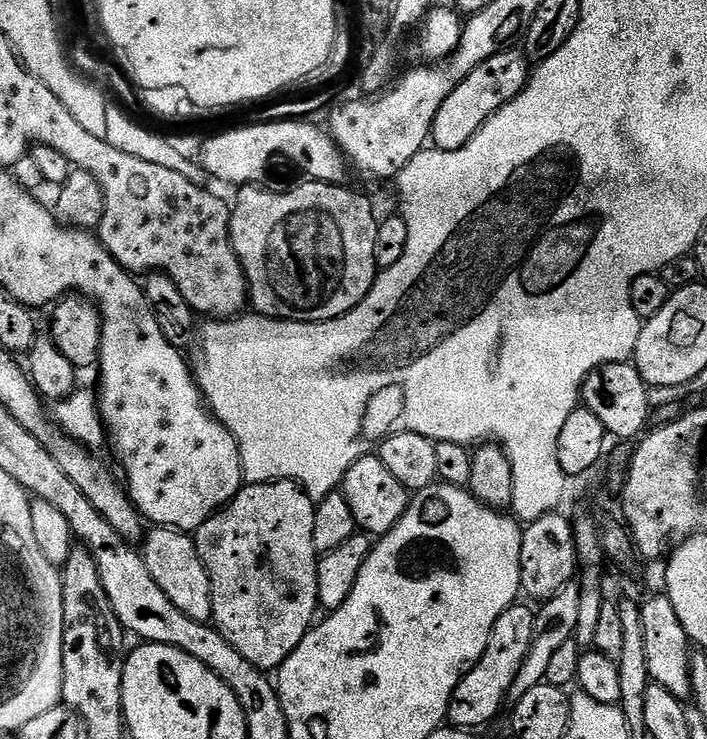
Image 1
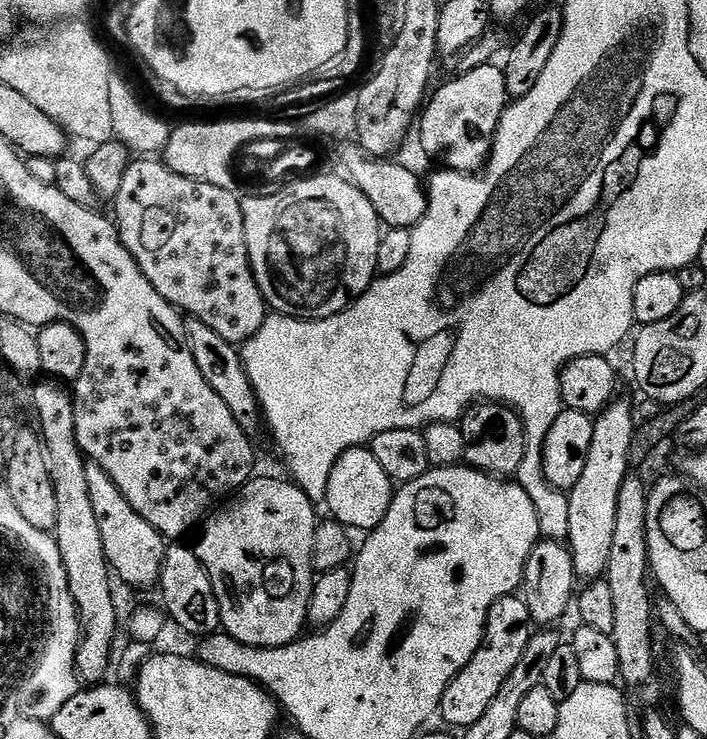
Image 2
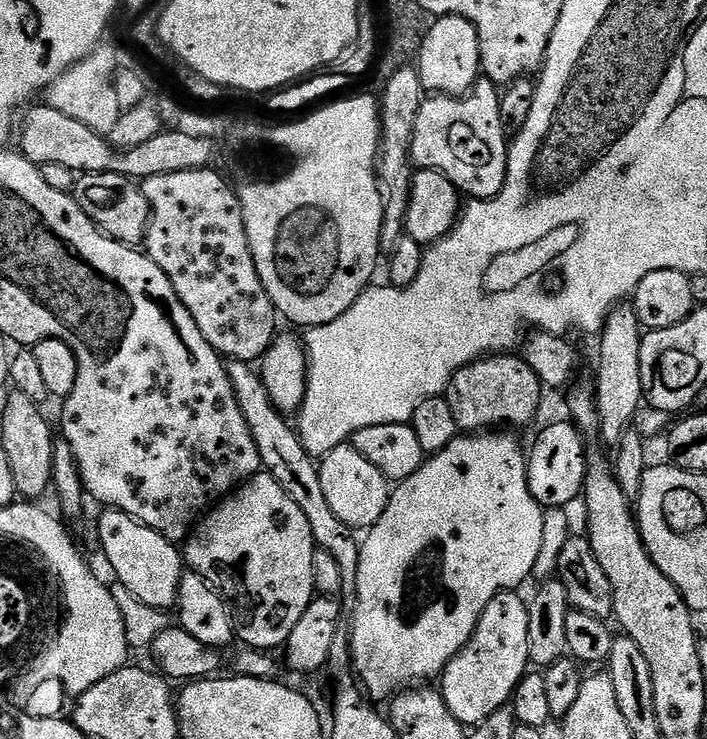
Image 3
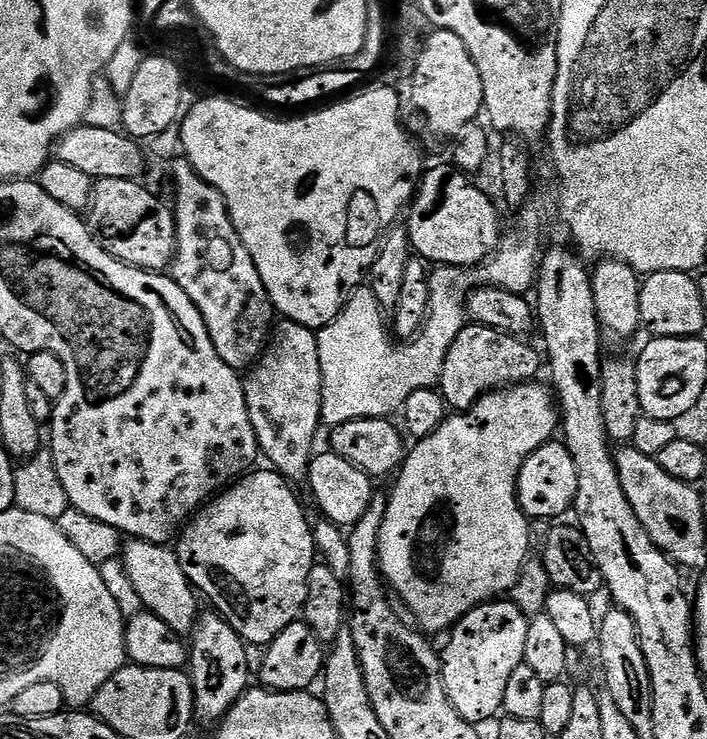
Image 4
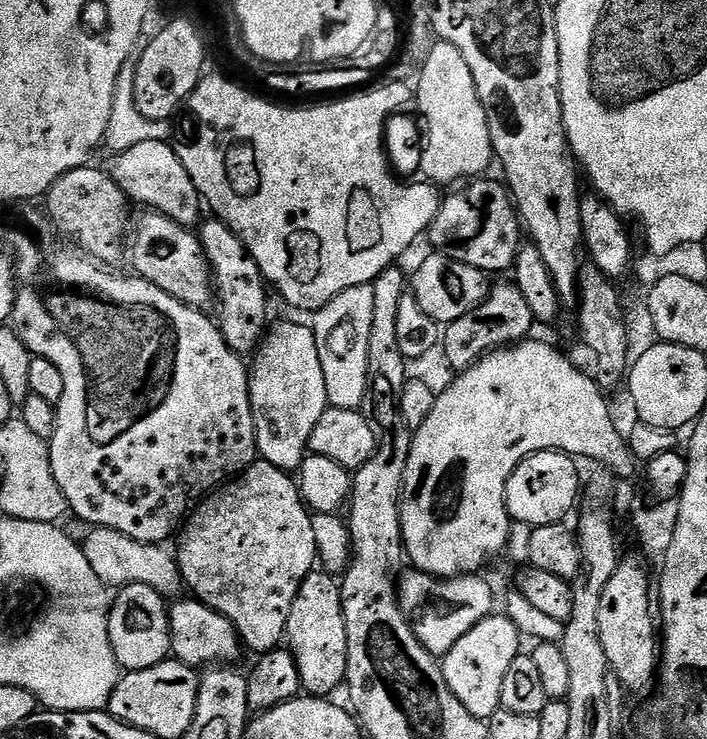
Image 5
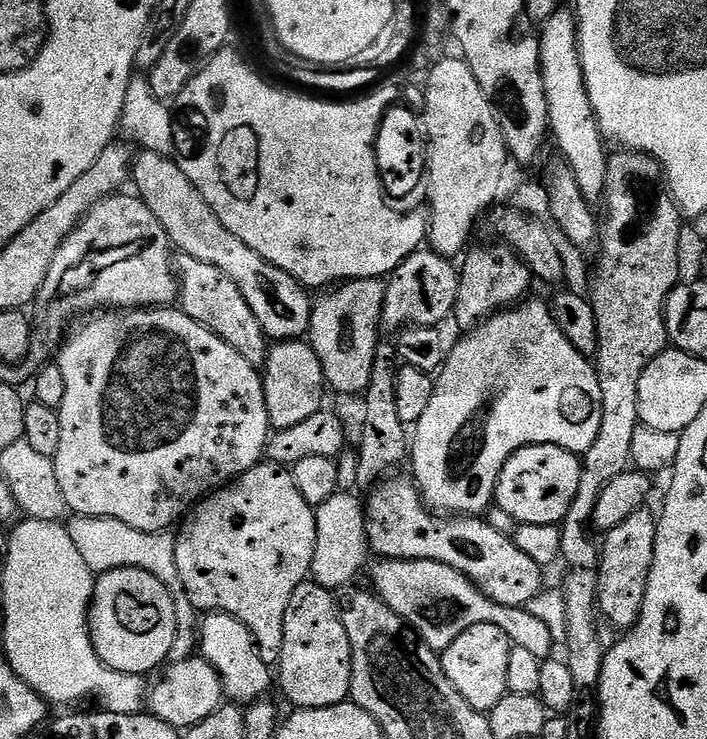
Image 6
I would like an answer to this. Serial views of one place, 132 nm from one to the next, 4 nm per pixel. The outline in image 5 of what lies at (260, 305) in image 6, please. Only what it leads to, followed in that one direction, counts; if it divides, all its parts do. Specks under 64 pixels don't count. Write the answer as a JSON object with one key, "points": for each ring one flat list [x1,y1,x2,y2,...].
{"points":[[168,140,138,142,138,146,130,146,130,150,117,152,111,159,112,180,133,205,144,204,140,206,166,214,166,218,190,229,195,229,201,223,200,191,194,186,190,174,186,174,186,166,182,166,175,147]]}

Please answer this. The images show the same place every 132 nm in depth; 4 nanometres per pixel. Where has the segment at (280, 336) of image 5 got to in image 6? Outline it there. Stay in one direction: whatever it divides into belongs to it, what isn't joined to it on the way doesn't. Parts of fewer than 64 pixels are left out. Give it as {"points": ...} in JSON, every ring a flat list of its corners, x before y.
{"points":[[295,340,275,343,269,349,268,358,265,360,262,379,264,381,269,423,273,429,279,430,297,425,303,419,310,417,321,409,320,396,322,390,324,391,326,382,324,371,320,364,320,359,317,358,316,352,313,351,307,341]]}

